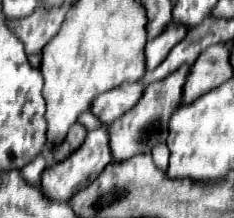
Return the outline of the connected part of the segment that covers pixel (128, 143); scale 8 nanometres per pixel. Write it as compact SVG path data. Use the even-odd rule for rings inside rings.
M182 65L182 69L176 69L170 77L156 81L156 83L150 83L142 93L142 99L128 113L124 113L120 119L116 119L108 127L110 149L112 149L112 157L116 161L124 161L124 159L138 155L140 145L142 145L142 153L150 153L154 145L166 141L170 117L178 107L182 107L182 89L184 89L188 71L190 71L190 67Z

